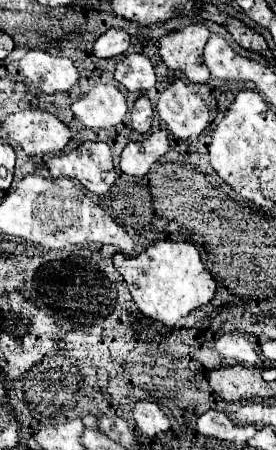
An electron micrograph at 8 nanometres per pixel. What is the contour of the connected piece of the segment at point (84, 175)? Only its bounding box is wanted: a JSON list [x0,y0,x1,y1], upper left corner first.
[46,142,116,194]

